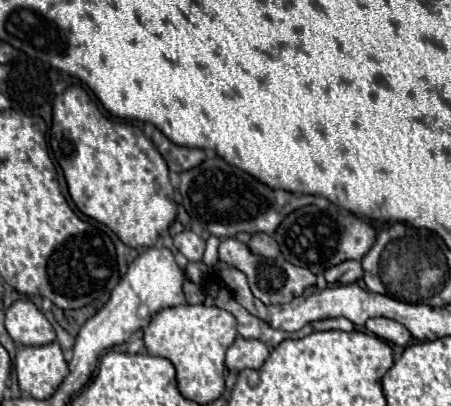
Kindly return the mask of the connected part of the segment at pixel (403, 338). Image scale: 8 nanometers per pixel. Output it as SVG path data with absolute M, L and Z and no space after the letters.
M370 318L366 322L366 330L376 334L378 338L392 342L392 344L398 344L398 346L406 346L408 340L412 338L412 334L408 332L406 326L402 326L396 320L390 320L390 318Z

